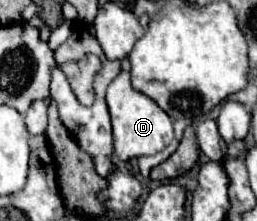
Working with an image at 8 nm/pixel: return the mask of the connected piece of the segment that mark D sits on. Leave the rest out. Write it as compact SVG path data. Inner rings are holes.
M120 72L106 92L106 102L110 108L112 118L112 132L114 132L114 152L120 160L130 160L146 154L156 154L164 150L172 138L172 120L170 116L146 94L138 92L130 84L130 72Z

